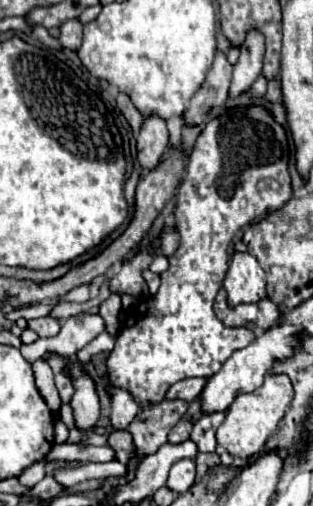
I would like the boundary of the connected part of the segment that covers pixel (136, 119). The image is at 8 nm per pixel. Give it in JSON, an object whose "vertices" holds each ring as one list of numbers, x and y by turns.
{"vertices":[[119,94,119,96,117,96,117,106,119,106,121,114,127,118,127,122,131,124,133,132,137,134,139,128,141,128,141,124,143,124,143,114,133,106,133,102,129,100,127,94]]}

